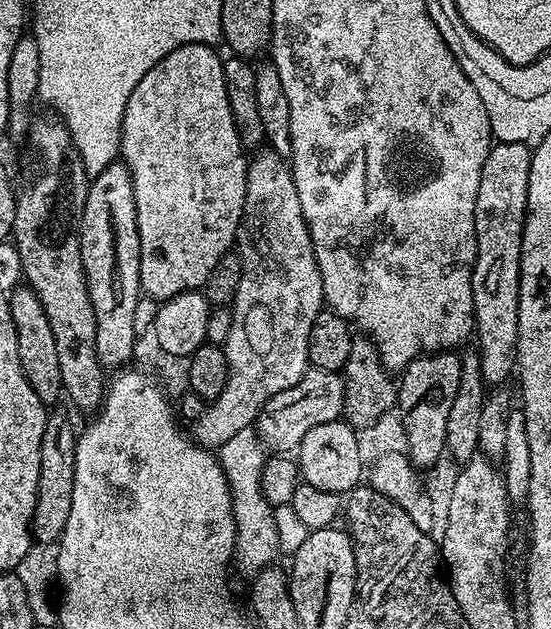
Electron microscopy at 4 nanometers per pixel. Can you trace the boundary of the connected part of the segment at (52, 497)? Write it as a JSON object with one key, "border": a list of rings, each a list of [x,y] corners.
{"border":[[[55,410],[56,413],[51,412],[47,416],[43,442],[40,443],[40,476],[37,479],[36,507],[31,521],[31,536],[37,543],[60,541],[72,509],[78,431],[60,410]]]}

